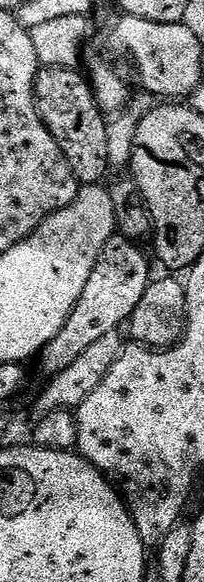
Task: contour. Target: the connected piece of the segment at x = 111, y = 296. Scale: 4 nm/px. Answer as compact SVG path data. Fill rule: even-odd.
M120 235L107 239L95 263L95 271L91 271L91 279L87 279L87 287L83 287L83 295L79 295L79 303L75 303L63 331L59 331L59 335L55 335L55 339L51 339L51 343L47 343L39 354L45 375L71 367L71 363L75 363L87 347L103 335L120 330L128 322L151 280L149 261L141 249L144 248L138 242L128 241Z

